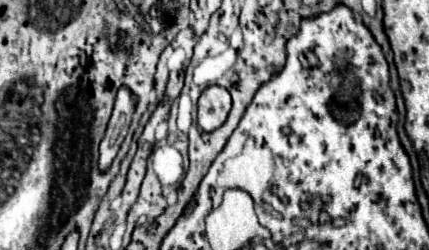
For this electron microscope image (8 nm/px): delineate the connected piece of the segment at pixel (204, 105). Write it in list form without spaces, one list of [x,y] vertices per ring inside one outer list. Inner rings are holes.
[[[208,87],[198,99],[198,125],[204,131],[218,129],[230,111],[230,93],[224,87]]]

